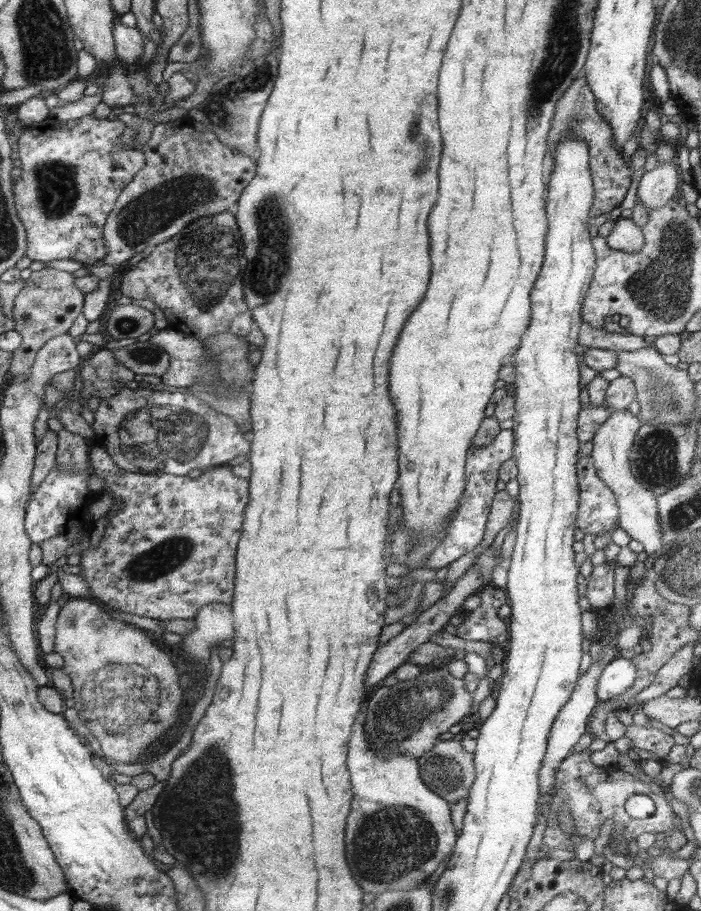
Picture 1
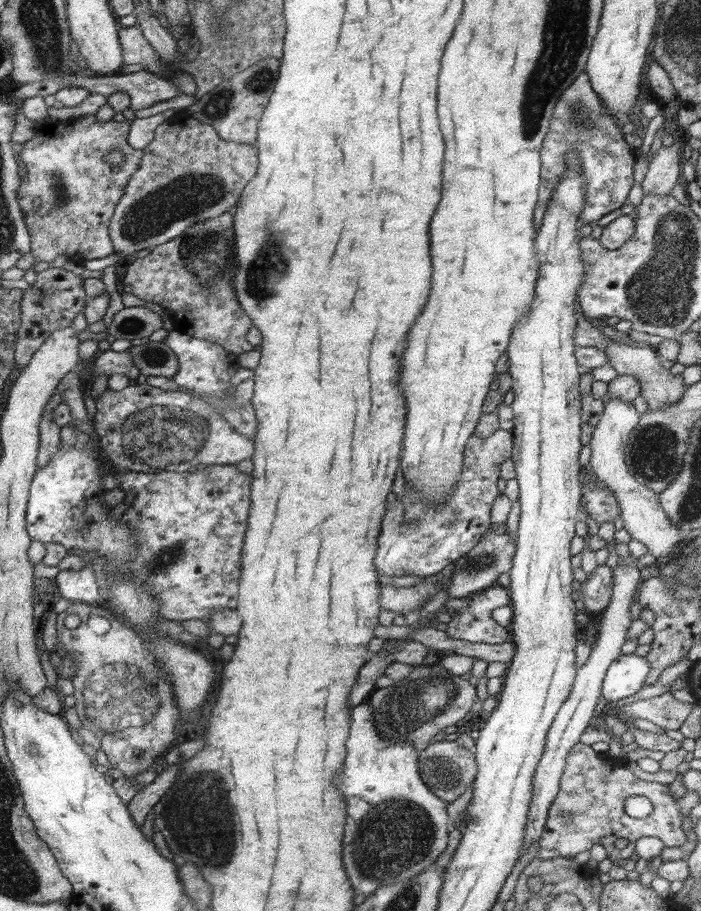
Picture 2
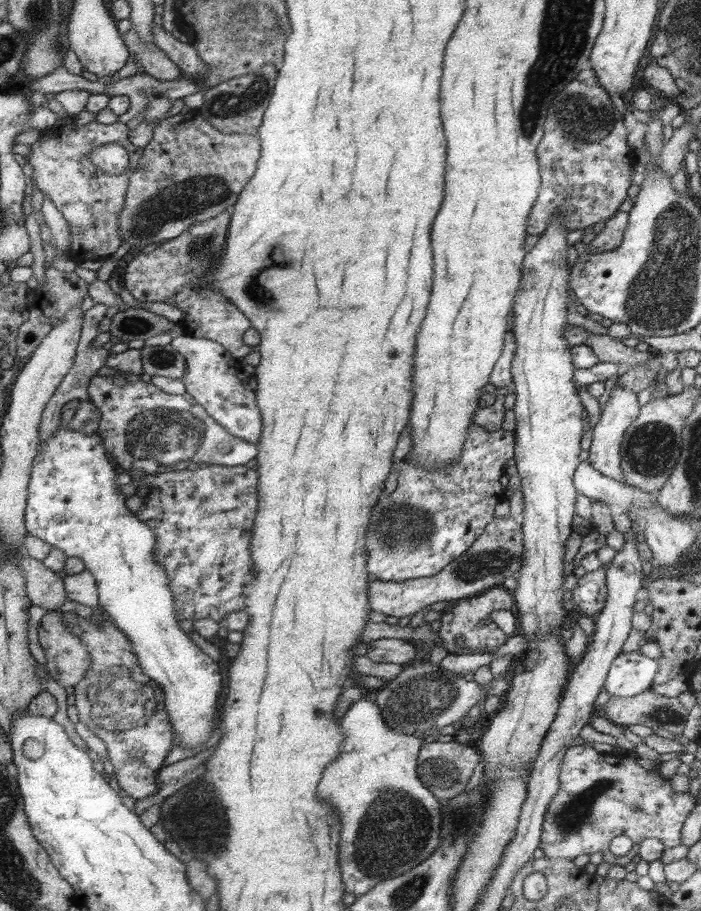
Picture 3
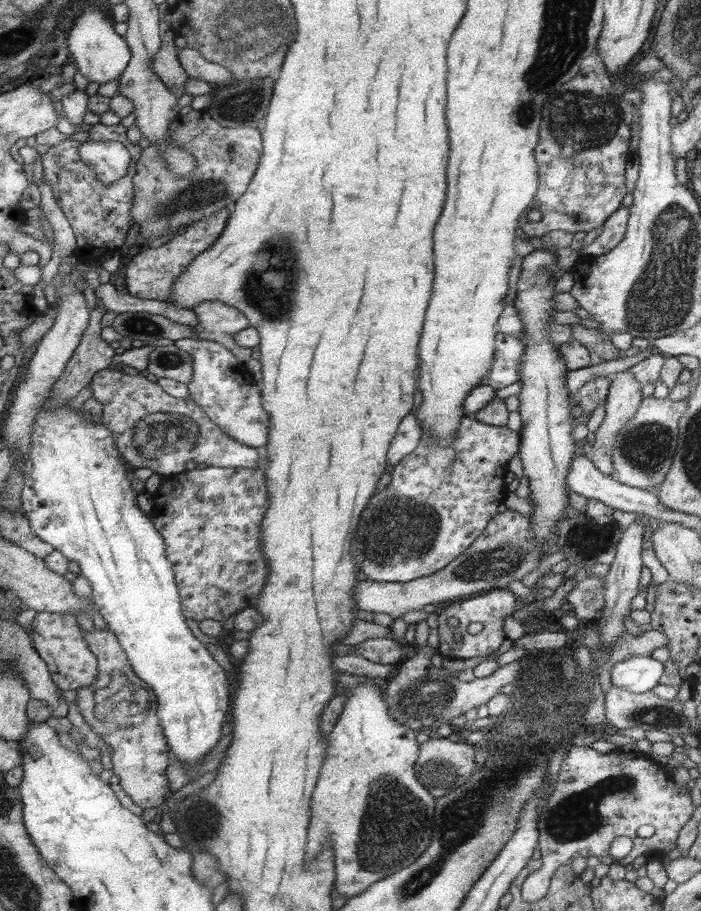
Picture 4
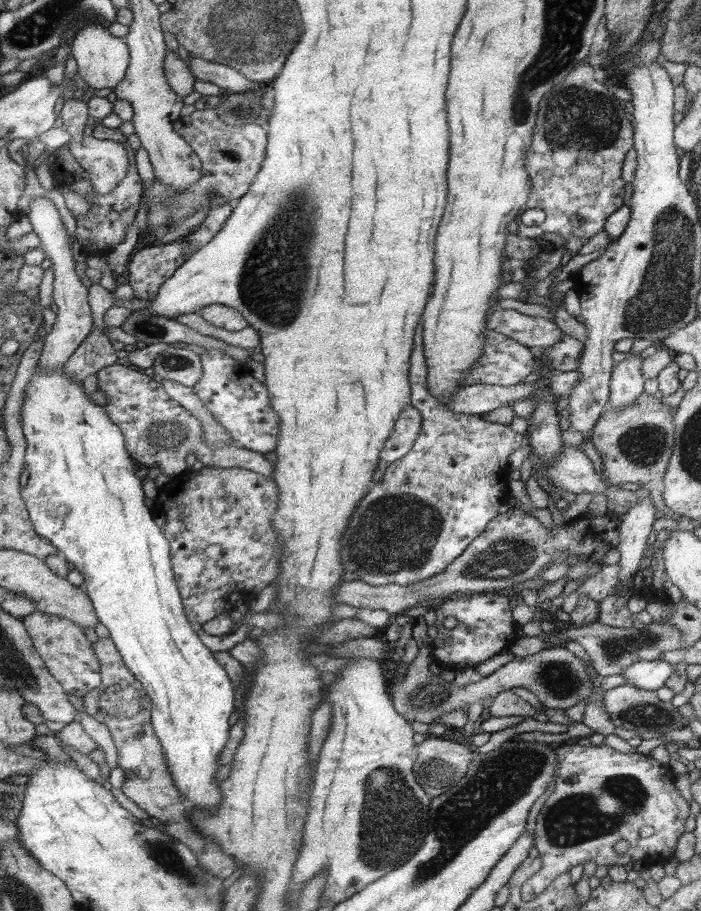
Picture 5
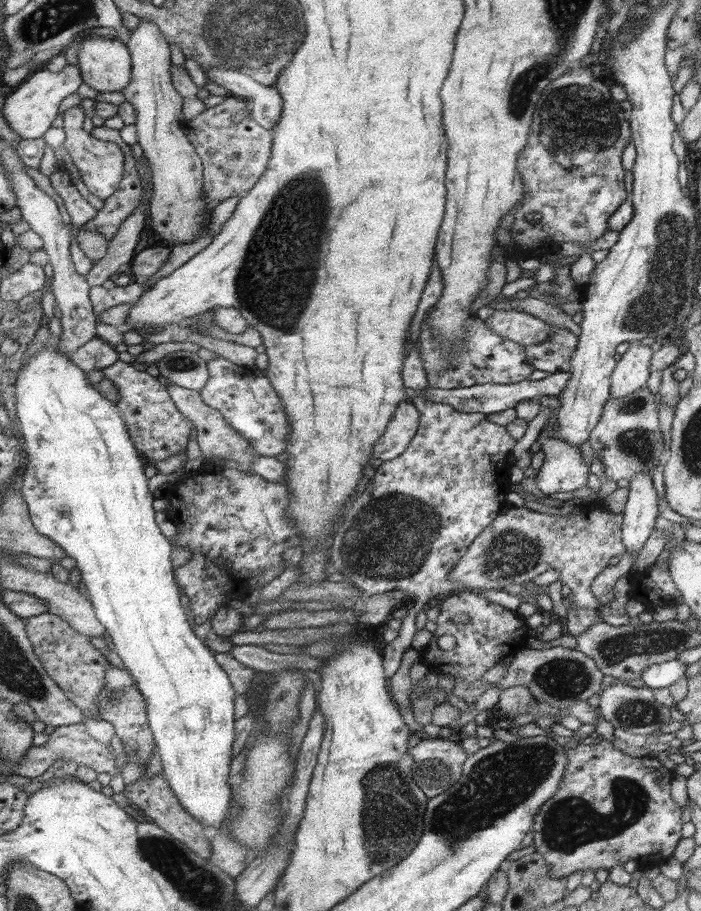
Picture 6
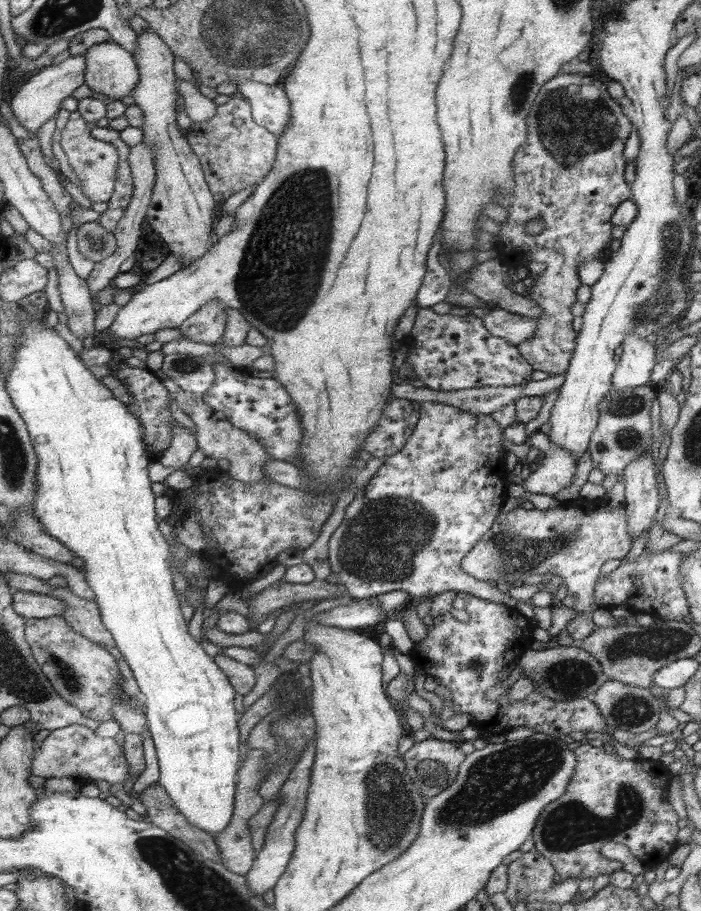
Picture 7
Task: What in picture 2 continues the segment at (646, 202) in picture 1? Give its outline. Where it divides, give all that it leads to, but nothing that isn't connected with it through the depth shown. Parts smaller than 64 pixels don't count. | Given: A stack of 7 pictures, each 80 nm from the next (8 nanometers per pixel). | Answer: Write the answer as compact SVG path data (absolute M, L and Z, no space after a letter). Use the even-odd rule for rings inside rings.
M679 138L670 146L662 148L649 163L648 172L643 183L643 194L670 194L672 188L680 181L680 165L683 164L679 150Z

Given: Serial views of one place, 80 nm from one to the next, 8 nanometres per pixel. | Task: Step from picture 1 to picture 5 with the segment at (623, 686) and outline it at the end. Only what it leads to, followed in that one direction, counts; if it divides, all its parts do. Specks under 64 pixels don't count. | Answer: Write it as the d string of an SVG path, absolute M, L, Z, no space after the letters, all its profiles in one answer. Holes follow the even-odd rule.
M662 659L638 661L626 667L621 674L638 689L657 691L666 684L673 671L673 664Z

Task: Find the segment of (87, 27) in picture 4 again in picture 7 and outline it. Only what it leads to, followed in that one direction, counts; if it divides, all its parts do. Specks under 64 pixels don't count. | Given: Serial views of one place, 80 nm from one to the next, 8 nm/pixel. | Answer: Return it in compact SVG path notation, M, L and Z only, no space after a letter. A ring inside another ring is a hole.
M110 40L97 43L88 48L84 53L85 81L93 92L101 92L114 99L120 99L131 95L136 90L139 82L139 67L135 61L135 55L119 44Z

